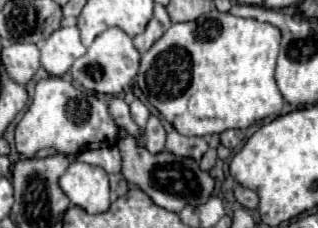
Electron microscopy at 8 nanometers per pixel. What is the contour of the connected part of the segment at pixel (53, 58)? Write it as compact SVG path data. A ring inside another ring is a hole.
M59 28L55 30L43 44L41 48L41 66L51 74L51 76L63 76L73 62L85 54L85 46L79 38L79 28Z

